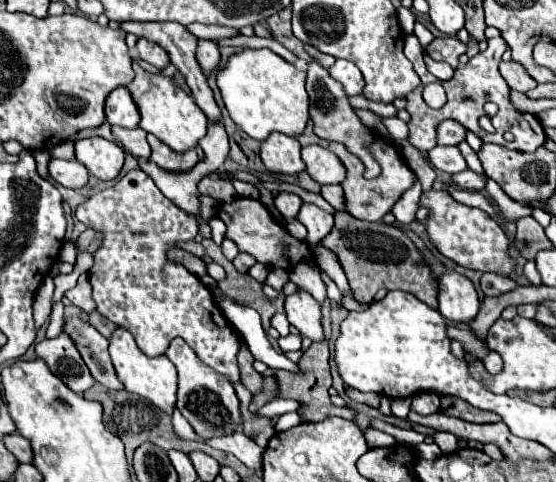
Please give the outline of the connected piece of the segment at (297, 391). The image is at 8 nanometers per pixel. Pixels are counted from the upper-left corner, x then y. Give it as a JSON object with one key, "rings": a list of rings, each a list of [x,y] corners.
{"rings":[[[327,341],[313,343],[303,353],[299,363],[301,363],[300,373],[275,371],[275,377],[277,377],[277,397],[281,397],[281,399],[295,399],[301,405],[299,411],[297,411],[301,415],[301,421],[323,421],[323,419],[333,416],[354,421],[356,412],[353,409],[349,407],[335,407],[329,401],[327,389],[331,387],[331,373],[329,373],[329,345],[327,345]]]}

